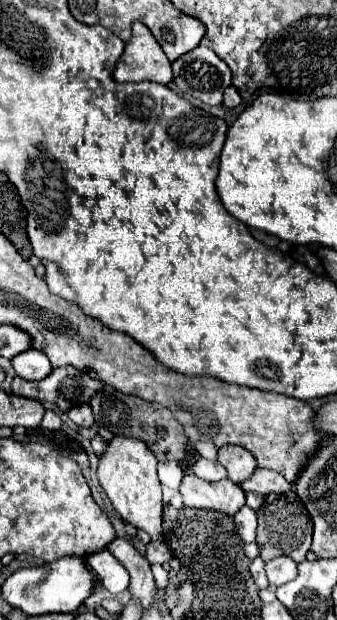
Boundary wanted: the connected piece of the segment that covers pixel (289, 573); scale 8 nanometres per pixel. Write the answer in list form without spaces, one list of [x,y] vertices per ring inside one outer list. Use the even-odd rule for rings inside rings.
[[[276,557],[264,569],[272,585],[284,585],[296,577],[296,563],[290,557]]]

